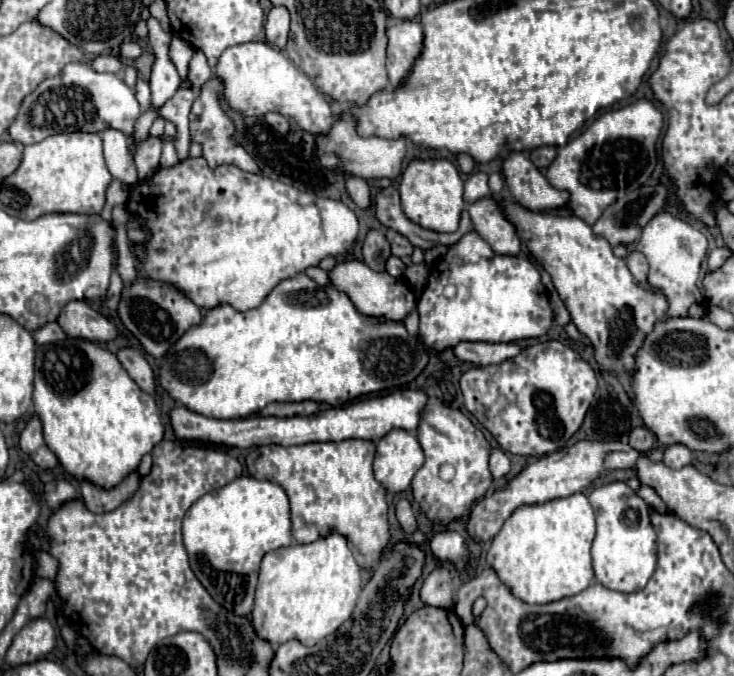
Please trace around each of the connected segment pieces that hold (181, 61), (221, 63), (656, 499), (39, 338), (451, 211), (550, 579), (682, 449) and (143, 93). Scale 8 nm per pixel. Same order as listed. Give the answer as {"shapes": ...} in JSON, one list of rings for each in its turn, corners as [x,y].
{"shapes":[[[[174,34],[172,42],[170,42],[170,60],[176,64],[178,74],[180,74],[182,80],[188,74],[188,62],[190,62],[192,54],[194,54],[194,48],[188,42],[184,42],[180,36]]],[[[266,42],[230,46],[220,56],[214,76],[224,86],[222,96],[226,98],[228,106],[244,116],[264,116],[268,112],[278,112],[282,116],[294,118],[310,134],[326,134],[332,126],[332,108],[326,102],[326,96],[276,46]]],[[[642,486],[640,490],[638,490],[638,494],[640,494],[640,498],[644,498],[646,500],[646,504],[652,508],[652,510],[656,510],[656,512],[670,512],[668,508],[664,508],[664,502],[660,500],[660,496],[652,490],[652,488],[648,488],[648,486]]],[[[48,322],[48,324],[40,326],[40,328],[36,328],[32,334],[34,334],[34,340],[36,340],[38,346],[44,346],[44,344],[50,344],[50,342],[66,338],[66,334],[62,332],[62,328],[56,322]]],[[[412,158],[400,176],[400,196],[404,214],[424,228],[436,232],[452,232],[458,226],[460,212],[464,210],[462,200],[462,176],[460,170],[446,158]]],[[[582,492],[536,506],[520,506],[492,540],[486,562],[526,604],[556,602],[580,594],[594,580],[590,556],[594,534],[594,510]]],[[[674,444],[664,450],[664,464],[672,470],[678,470],[690,462],[692,462],[692,452],[682,444]]],[[[138,78],[136,82],[136,98],[142,108],[146,111],[151,107],[151,93],[147,81]]]]}

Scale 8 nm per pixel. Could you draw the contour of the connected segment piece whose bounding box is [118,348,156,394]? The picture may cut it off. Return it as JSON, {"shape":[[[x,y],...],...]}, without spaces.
{"shape":[[[124,348],[118,352],[118,360],[122,362],[122,366],[130,374],[130,378],[140,386],[140,390],[144,390],[148,394],[156,394],[156,378],[154,378],[150,364],[142,356],[142,352],[138,352],[134,348]]]}

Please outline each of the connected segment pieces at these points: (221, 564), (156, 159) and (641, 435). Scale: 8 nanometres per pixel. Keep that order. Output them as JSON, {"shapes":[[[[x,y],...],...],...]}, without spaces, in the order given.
{"shapes":[[[[240,476],[216,492],[204,494],[190,506],[190,510],[184,516],[182,536],[186,552],[190,556],[190,568],[200,580],[200,584],[208,590],[208,594],[228,612],[234,612],[236,616],[250,616],[262,556],[266,552],[292,544],[288,496],[284,488],[274,482],[256,480],[252,476]]],[[[148,136],[142,142],[134,142],[134,162],[138,168],[138,180],[148,178],[148,174],[153,174],[160,165],[162,152],[162,142],[157,138]]],[[[634,428],[630,432],[630,446],[638,452],[650,452],[656,436],[648,428]]]]}

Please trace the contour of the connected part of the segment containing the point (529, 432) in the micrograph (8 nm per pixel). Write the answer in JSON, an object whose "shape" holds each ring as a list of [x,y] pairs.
{"shape":[[[546,340],[526,346],[518,356],[462,374],[466,410],[496,438],[502,450],[520,456],[544,456],[562,448],[582,426],[596,392],[592,366],[570,346]]]}

